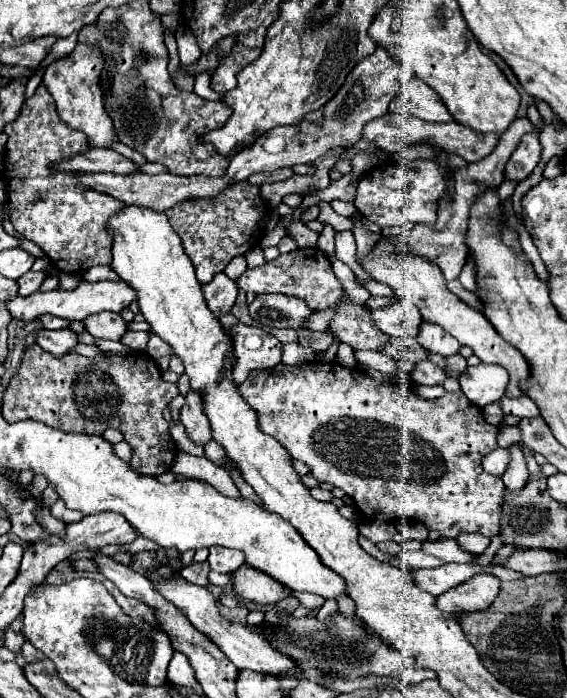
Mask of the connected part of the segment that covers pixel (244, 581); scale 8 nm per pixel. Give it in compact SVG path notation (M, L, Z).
M243 563L237 571L231 573L233 579L233 591L245 599L253 601L257 605L275 605L277 601L291 597L291 589L279 583L277 579L271 579L267 573L253 569L251 565Z

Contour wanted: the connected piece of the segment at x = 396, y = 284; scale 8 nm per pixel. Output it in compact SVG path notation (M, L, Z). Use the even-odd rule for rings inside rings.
M371 251L367 253L365 261L363 261L363 269L379 283L385 283L389 287L393 287L395 295L401 297L411 297L413 303L419 307L423 319L427 323L437 323L441 325L447 333L451 333L461 345L467 345L473 349L473 353L483 361L483 363L493 363L493 365L501 365L509 371L509 387L507 387L507 397L523 397L525 391L521 389L519 381L525 381L531 377L531 367L527 363L527 359L521 355L521 351L517 351L515 347L511 347L497 331L495 327L487 321L485 315L477 313L475 309L471 309L467 303L463 303L457 295L453 295L447 287L445 287L445 277L441 275L441 269L437 269L435 263L429 263L427 259L421 259L417 255L411 253L399 253L399 255L383 255L383 257L375 257Z

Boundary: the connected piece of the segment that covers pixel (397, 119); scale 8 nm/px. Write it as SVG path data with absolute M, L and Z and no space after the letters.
M385 113L385 115L381 115L381 119L373 119L371 123L367 123L363 127L361 139L369 141L375 147L379 147L383 151L389 151L389 153L399 151L399 139L401 139L403 147L409 147L409 145L415 145L415 143L433 143L439 149L443 149L445 153L455 153L455 155L463 157L467 163L483 159L497 145L497 135L481 135L481 133L469 129L469 127L459 125L457 121L429 123L429 121L417 119L413 115L399 115L399 113Z

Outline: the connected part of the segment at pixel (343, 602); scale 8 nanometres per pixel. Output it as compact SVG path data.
M345 597L345 599L337 599L337 603L339 603L339 611L341 611L345 617L349 615L349 617L357 619L361 625L365 625L365 623L363 623L363 621L361 621L361 619L355 615L355 603L353 603L349 597Z

